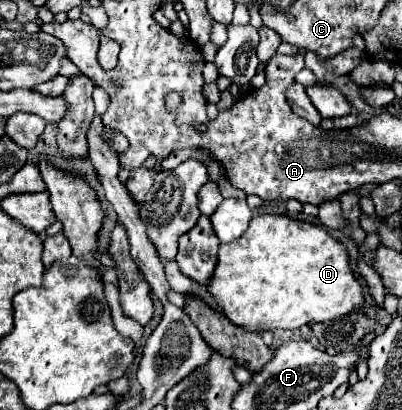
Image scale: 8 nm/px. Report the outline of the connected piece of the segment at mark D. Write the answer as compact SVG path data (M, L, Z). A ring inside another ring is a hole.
M257 215L237 241L223 243L219 247L219 261L207 289L219 305L223 305L225 317L247 331L297 329L307 323L349 315L365 303L363 287L349 265L347 247L333 239L325 227L291 219L287 215Z

